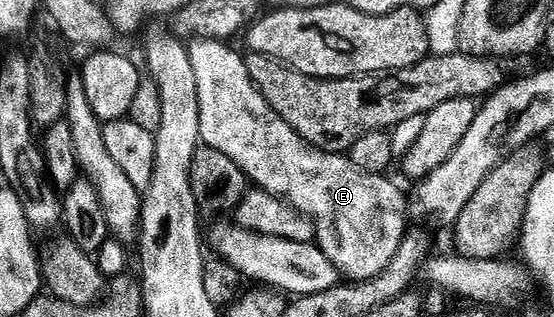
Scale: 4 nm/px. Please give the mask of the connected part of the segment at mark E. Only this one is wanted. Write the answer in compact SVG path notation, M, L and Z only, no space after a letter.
M197 41L189 47L191 65L195 65L195 82L199 85L199 129L201 130L202 144L211 149L218 150L220 153L225 153L242 170L248 182L256 185L260 190L268 191L271 195L280 196L282 193L285 193L281 191L285 191L289 187L289 195L287 194L288 202L296 207L302 215L307 215L312 219L315 228L315 242L327 257L327 261L331 261L333 270L338 276L346 275L349 278L346 280L352 281L357 285L375 279L379 273L383 273L383 269L387 269L387 265L391 265L391 257L395 257L395 253L399 250L399 245L403 241L406 230L410 226L410 216L407 214L407 195L404 195L389 180L389 177L385 175L362 175L359 169L355 169L355 165L347 162L344 154L335 151L320 151L319 148L312 147L298 131L291 129L291 125L287 125L287 121L283 121L274 113L271 105L261 96L259 88L253 84L251 76L248 75L247 65L245 64L242 52L232 51L229 47L232 46L225 41L219 43Z

